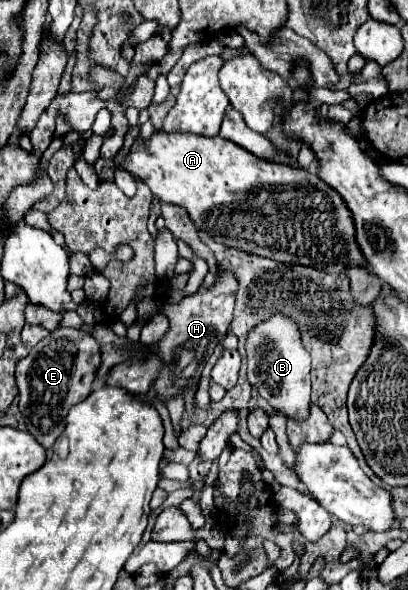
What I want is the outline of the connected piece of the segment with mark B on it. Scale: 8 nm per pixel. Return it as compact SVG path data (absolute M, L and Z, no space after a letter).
M275 314L265 324L253 328L247 340L247 376L253 388L267 400L267 404L285 414L289 420L303 422L309 418L311 406L311 358L301 344L297 324L285 318L283 314Z

